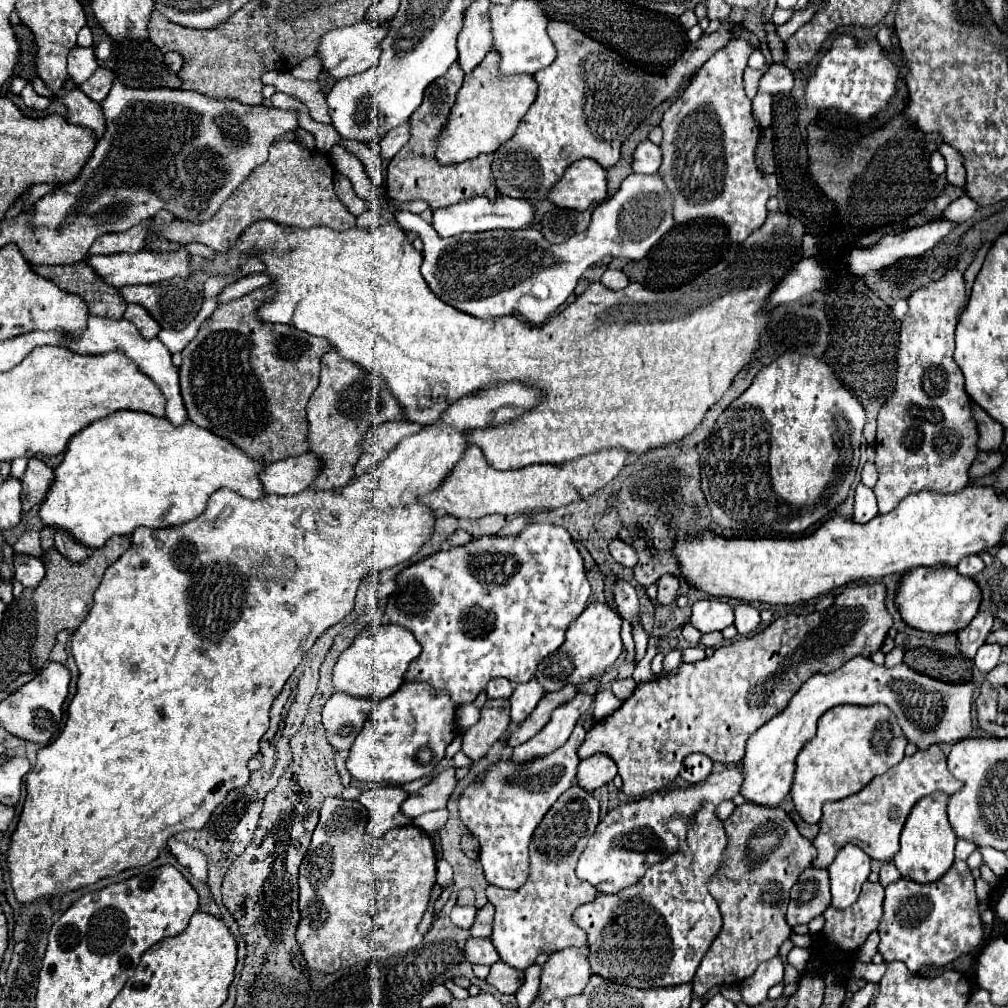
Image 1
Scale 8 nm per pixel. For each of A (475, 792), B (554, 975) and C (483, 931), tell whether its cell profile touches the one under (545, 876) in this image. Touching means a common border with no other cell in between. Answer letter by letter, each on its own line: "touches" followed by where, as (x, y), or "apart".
A: touches (529, 846)
B: touches (565, 948)
C: touches (493, 917)

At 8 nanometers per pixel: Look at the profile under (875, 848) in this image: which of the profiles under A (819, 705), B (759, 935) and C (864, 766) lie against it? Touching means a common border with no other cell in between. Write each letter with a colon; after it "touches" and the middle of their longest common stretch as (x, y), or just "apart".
A: touches (929, 747)
B: touches (816, 851)
C: touches (860, 790)

